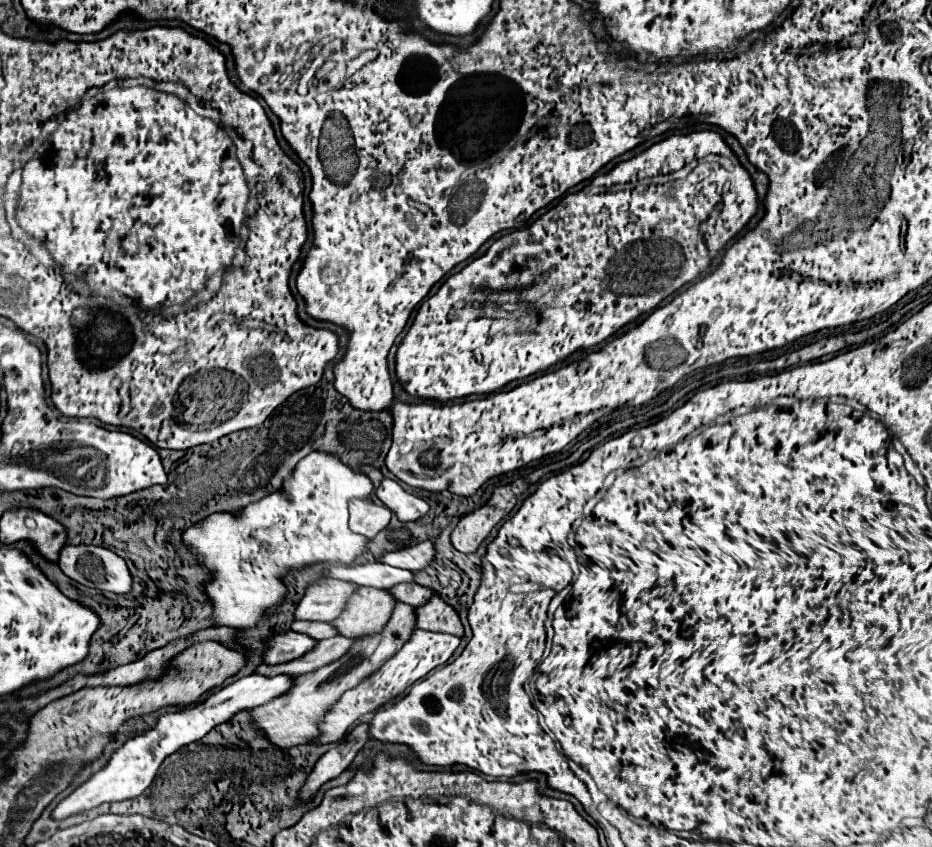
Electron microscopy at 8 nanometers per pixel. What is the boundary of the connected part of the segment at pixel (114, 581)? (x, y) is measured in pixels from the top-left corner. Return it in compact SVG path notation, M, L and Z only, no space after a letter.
M64 545L60 551L58 565L70 579L74 579L76 583L80 583L84 587L92 587L92 589L100 589L100 591L112 591L112 593L128 593L132 589L132 575L126 567L126 561L106 547Z

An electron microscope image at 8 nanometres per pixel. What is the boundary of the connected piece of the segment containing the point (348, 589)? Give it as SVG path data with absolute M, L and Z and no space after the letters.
M318 581L306 589L306 595L298 603L294 617L306 621L332 621L344 611L356 589L360 589L360 585L352 585L350 581Z

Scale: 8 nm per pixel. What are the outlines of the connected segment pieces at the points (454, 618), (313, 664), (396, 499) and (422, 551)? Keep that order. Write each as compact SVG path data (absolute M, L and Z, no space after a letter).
M432 597L426 605L416 609L416 627L426 629L426 631L436 631L436 633L450 633L456 637L464 635L462 623L454 607L450 607L446 601L440 597Z
M344 635L322 639L304 657L294 659L294 661L284 663L284 665L260 665L256 669L256 673L262 673L262 675L276 675L276 673L304 675L304 673L312 673L312 671L316 671L316 669L320 669L324 665L330 665L332 661L340 659L344 653L348 653L352 643L356 643L356 641L358 641L356 637L344 637Z
M382 479L376 495L404 523L416 521L428 513L428 503L420 497L406 493L394 479Z
M428 539L428 541L418 543L414 547L406 547L400 551L386 553L380 561L386 565L392 565L392 567L400 567L400 569L420 571L426 565L430 565L434 561L434 557L436 557L436 547L434 547L434 541Z

